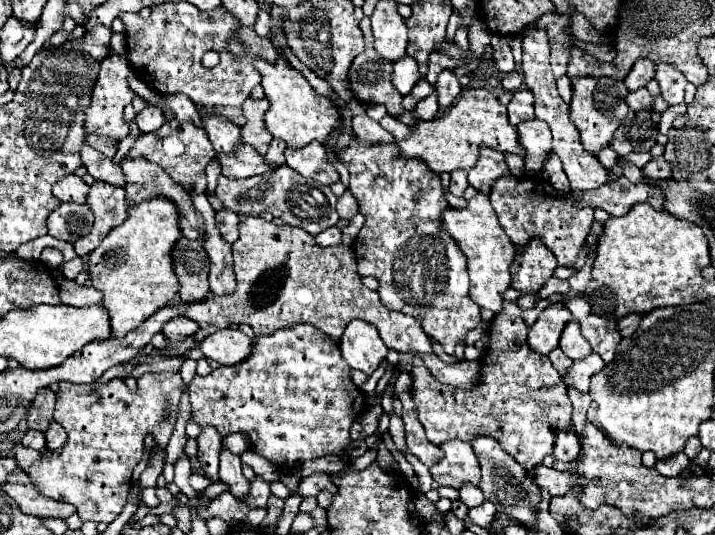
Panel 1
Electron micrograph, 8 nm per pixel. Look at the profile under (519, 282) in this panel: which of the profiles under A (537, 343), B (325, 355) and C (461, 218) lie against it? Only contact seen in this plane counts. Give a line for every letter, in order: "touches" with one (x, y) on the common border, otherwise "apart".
A: apart
B: apart
C: touches (509, 270)

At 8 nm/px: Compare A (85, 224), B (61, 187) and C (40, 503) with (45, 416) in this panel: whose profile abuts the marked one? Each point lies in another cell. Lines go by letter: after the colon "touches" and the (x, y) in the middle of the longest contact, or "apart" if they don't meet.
A: apart
B: apart
C: apart

